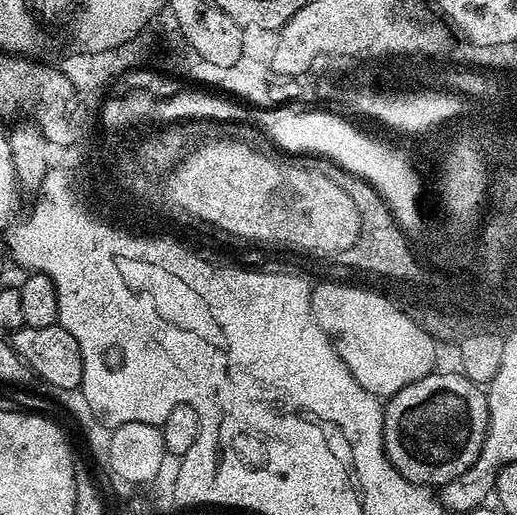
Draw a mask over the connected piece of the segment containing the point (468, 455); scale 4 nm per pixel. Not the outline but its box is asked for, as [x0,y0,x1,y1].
[382,370,490,486]

